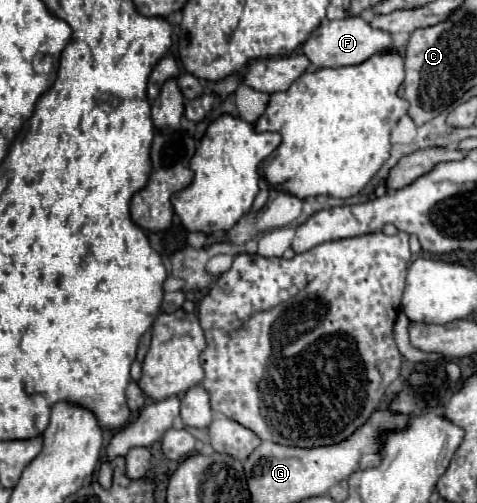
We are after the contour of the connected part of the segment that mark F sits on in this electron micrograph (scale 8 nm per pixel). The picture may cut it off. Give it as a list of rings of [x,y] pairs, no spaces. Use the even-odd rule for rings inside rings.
[[[349,17],[341,21],[329,21],[313,31],[313,35],[303,43],[303,53],[311,59],[315,67],[343,67],[343,65],[359,65],[367,61],[375,53],[395,51],[393,37],[387,31],[371,27],[365,19]]]

